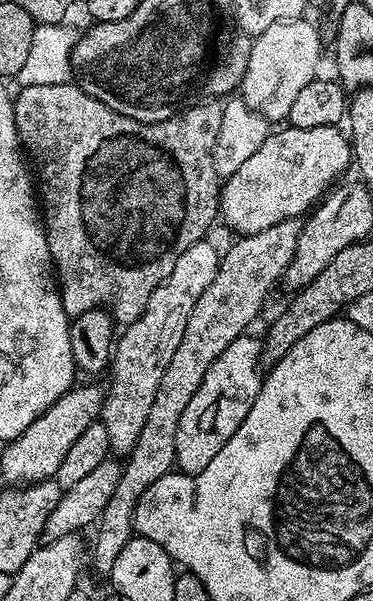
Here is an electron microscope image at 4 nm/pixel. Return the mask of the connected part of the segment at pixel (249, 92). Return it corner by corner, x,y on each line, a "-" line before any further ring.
308,20
276,22
259,36
253,37
248,54
248,70
244,70
240,85
240,98
265,120
285,121
292,110
292,101
300,95
300,90
304,90
304,86
319,75
318,55
322,52
322,40

